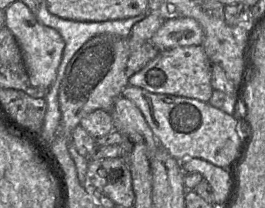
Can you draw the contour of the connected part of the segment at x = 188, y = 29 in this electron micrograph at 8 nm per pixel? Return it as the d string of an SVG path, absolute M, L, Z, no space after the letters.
M183 17L166 20L149 42L159 51L176 47L197 46L203 42L200 24L193 18Z

